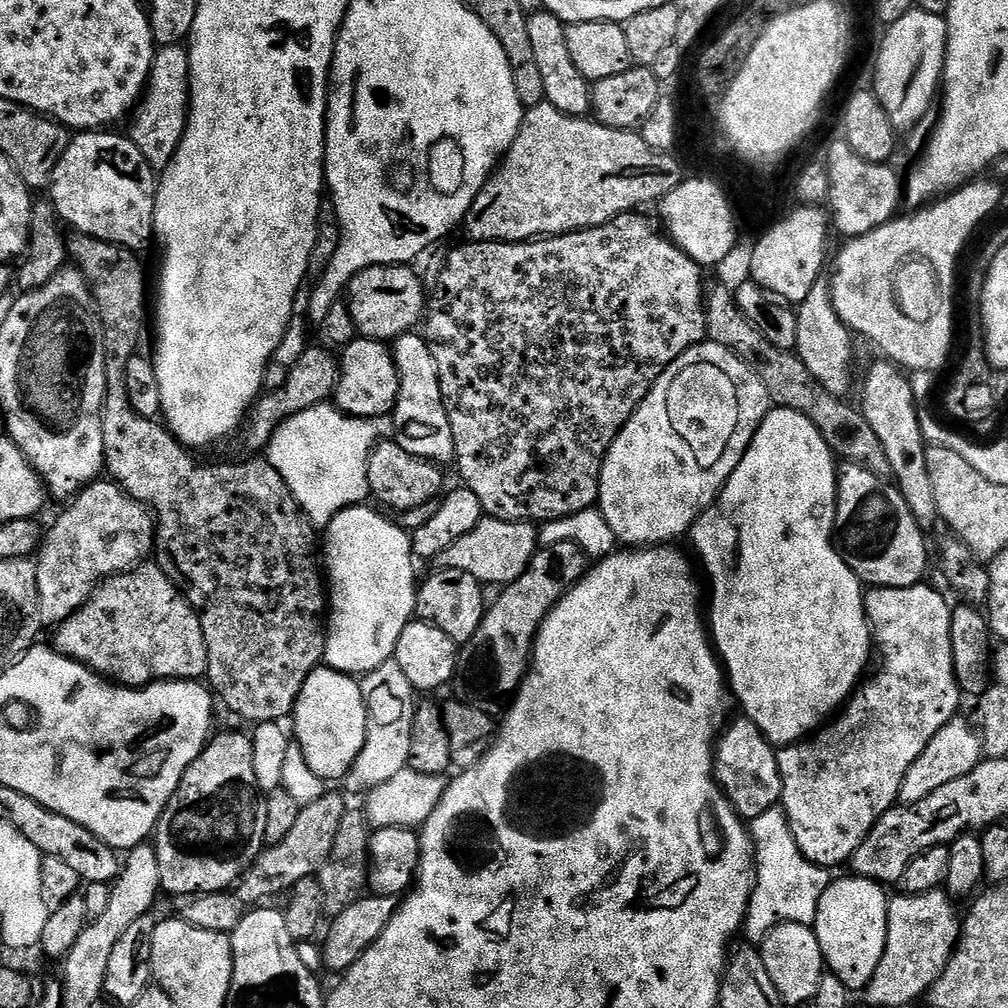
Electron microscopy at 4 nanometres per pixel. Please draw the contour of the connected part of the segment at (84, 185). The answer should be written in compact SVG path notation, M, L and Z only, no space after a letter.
M93 130L73 135L66 154L52 172L50 199L56 215L81 236L89 236L120 248L141 250L154 240L154 206L156 205L157 173L146 162L142 150L134 146L127 135L119 136L116 130Z

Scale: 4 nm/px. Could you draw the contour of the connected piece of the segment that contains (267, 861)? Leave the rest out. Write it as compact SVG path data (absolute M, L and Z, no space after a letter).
M328 790L325 791L322 798L301 807L298 822L294 822L290 834L286 834L286 838L282 838L282 842L278 846L280 856L276 856L275 847L265 847L259 858L240 877L238 900L241 905L259 905L263 901L260 900L263 896L276 896L279 892L287 893L302 878L310 878L319 873L320 867L324 865L324 857L334 842L334 834L338 834L338 825L342 823L346 811L344 799L346 796L343 791Z

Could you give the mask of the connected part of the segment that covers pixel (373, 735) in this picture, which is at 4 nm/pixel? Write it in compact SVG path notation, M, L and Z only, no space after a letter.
M395 659L387 660L378 670L367 673L363 677L360 689L364 695L364 704L368 707L368 740L362 746L358 758L352 764L352 769L344 776L342 788L345 793L361 792L367 794L372 789L382 786L382 782L388 782L402 769L408 767L410 758L410 730L414 726L414 714L418 703L416 687L402 674L402 666L396 664Z

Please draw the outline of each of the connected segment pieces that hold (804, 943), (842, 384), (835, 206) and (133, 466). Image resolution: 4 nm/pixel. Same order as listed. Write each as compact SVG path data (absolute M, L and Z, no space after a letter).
M780 924L763 937L759 950L766 966L766 974L770 974L770 982L774 982L785 1005L807 1005L814 994L818 994L818 982L822 982L826 965L822 946L818 946L815 927L806 924Z
M821 278L814 282L814 290L806 294L806 298L796 308L798 322L798 338L795 353L800 357L802 366L830 390L830 394L847 397L852 388L852 340L854 333L851 328L838 318L832 305L832 286L827 279Z
M836 138L828 148L826 167L830 178L830 194L827 203L830 209L830 220L835 231L837 228L844 238L870 234L870 230L882 226L901 211L902 176L892 169L891 163L866 162L858 158L854 150L850 150L850 146L843 138Z
M124 410L120 416L120 428L124 436L105 435L104 458L106 472L123 492L152 509L156 522L156 543L154 545L154 563L165 572L170 582L190 602L202 622L202 634L206 638L208 655L207 683L211 691L232 712L237 712L244 720L252 720L253 725L266 722L284 722L295 713L296 699L306 682L306 678L321 667L324 658L324 637L326 635L326 580L322 575L322 560L318 555L318 528L308 520L308 515L298 506L290 486L282 482L282 474L266 458L248 458L237 464L208 464L205 468L196 468L192 461L193 453L185 448L167 427L151 420L141 420L131 411Z

